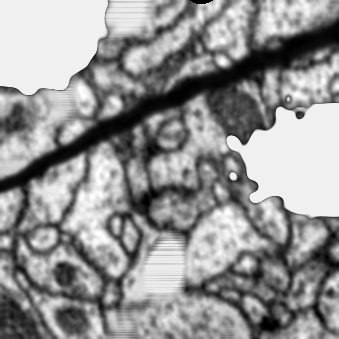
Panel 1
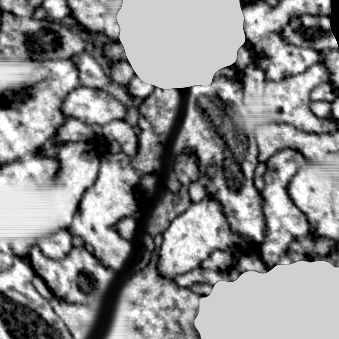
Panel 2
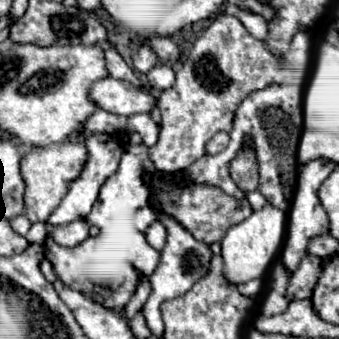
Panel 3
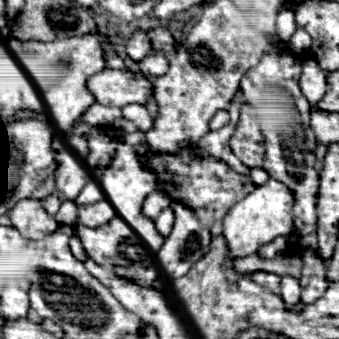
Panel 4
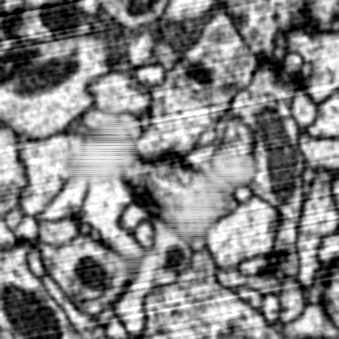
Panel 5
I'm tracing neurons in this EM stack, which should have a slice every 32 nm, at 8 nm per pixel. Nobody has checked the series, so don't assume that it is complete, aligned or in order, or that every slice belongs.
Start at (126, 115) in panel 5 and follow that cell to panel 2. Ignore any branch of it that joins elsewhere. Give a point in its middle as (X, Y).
(120, 130)

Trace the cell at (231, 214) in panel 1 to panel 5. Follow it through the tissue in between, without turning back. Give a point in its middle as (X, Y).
(251, 230)

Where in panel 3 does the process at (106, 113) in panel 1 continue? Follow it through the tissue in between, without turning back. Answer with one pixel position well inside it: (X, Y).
(146, 59)

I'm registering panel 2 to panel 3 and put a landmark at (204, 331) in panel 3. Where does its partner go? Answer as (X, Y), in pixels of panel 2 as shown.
(140, 321)

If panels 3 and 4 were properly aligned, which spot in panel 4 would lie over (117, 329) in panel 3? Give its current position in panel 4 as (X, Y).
(153, 295)

